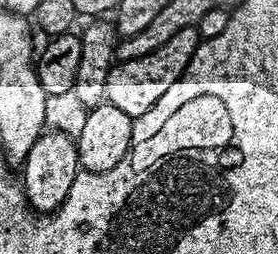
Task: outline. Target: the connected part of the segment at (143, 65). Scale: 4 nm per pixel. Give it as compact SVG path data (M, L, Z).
M189 26L184 28L184 32L176 32L176 36L172 36L172 40L164 44L164 48L156 48L156 52L148 52L148 56L140 56L136 60L118 62L108 72L106 102L120 108L120 112L124 112L131 120L148 112L148 108L152 108L152 104L156 104L156 100L160 100L160 96L164 96L164 92L168 92L172 84L176 84L176 80L180 80L199 41L197 29Z

